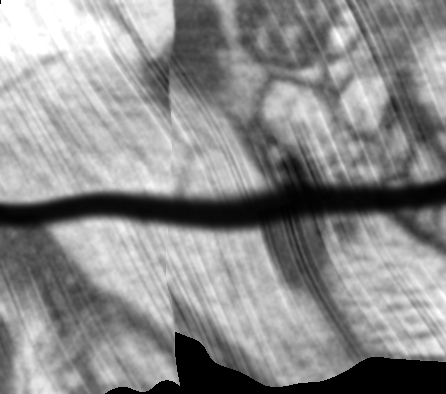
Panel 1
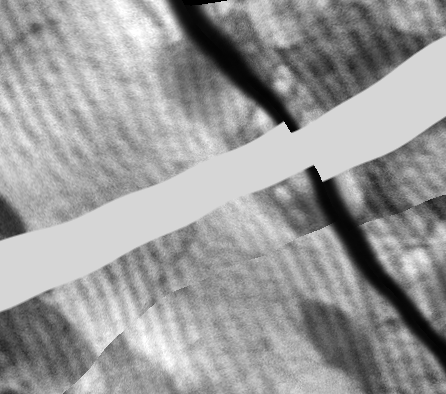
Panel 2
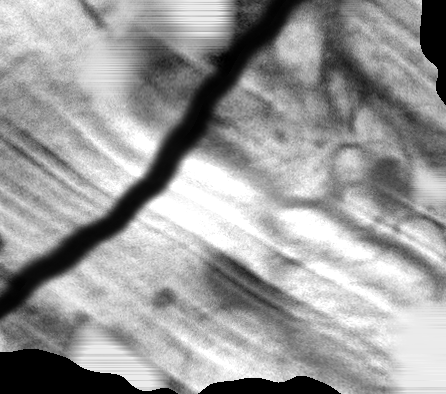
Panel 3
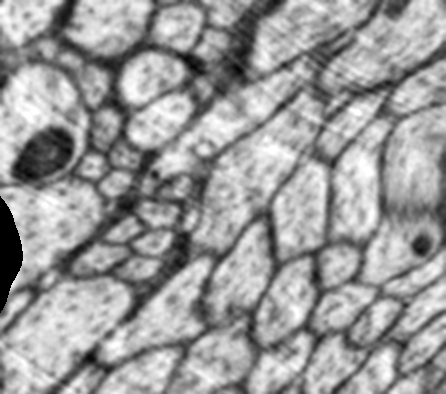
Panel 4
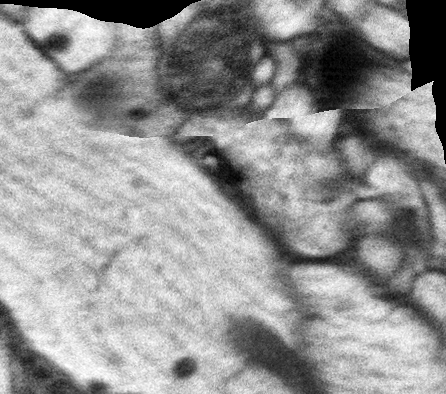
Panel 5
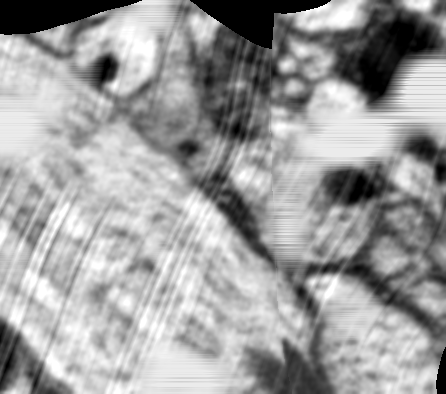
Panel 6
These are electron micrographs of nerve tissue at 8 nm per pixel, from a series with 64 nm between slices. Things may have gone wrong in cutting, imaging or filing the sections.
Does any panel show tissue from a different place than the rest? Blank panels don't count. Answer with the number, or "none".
4

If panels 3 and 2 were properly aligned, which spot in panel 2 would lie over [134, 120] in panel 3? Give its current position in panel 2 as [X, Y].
[176, 102]

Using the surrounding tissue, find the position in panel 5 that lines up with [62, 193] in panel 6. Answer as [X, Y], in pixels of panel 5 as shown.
[46, 160]

